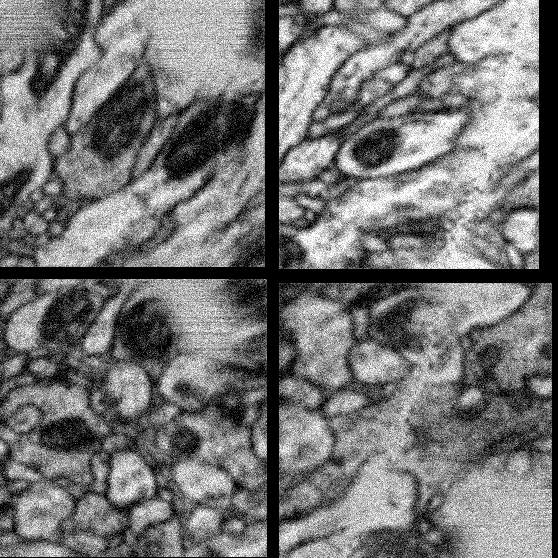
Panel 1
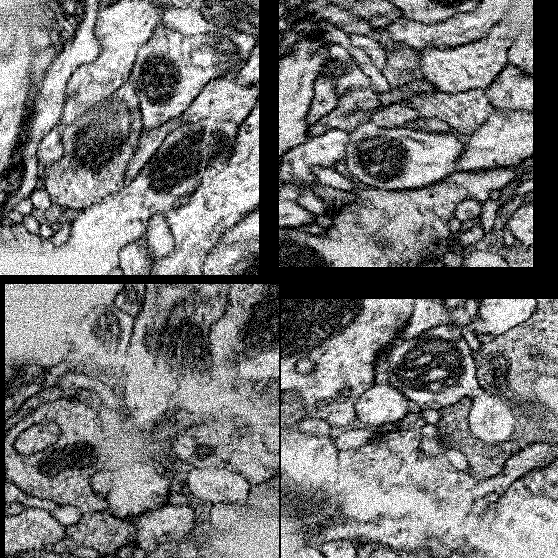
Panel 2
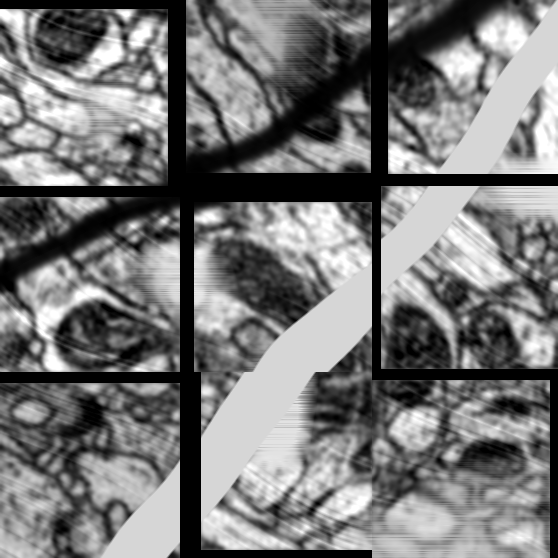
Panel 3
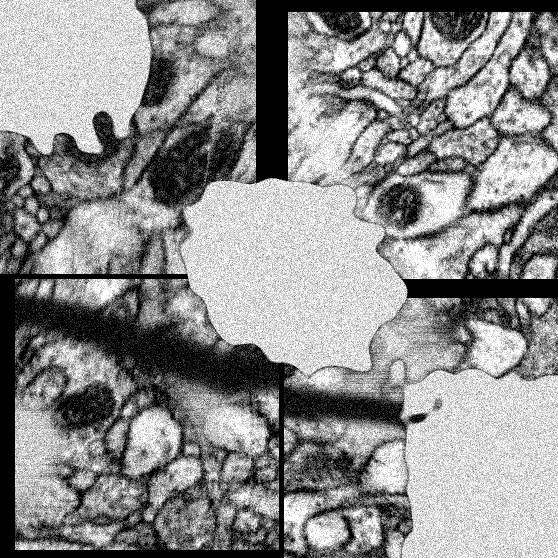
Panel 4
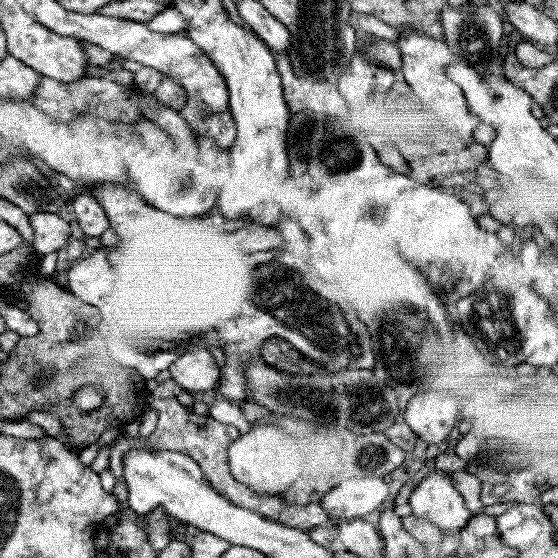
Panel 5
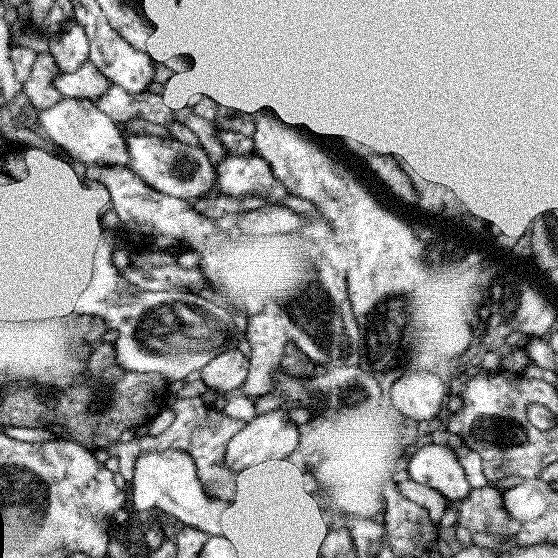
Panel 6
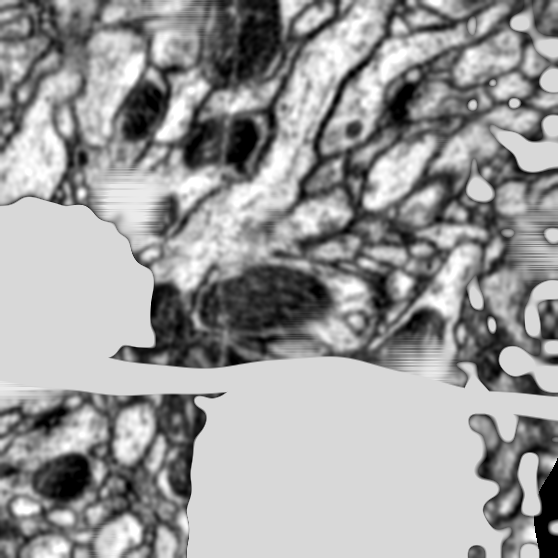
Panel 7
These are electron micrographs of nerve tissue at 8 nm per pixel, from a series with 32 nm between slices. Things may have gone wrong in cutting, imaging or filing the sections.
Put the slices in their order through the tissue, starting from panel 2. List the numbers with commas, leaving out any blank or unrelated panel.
2, 4, 1, 6, 5, 3, 7

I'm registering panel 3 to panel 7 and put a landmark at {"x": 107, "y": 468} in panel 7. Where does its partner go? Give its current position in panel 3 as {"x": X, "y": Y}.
{"x": 442, "y": 454}

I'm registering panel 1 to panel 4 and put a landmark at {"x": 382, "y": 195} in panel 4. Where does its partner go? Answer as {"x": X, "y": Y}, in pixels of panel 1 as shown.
{"x": 358, "y": 138}

